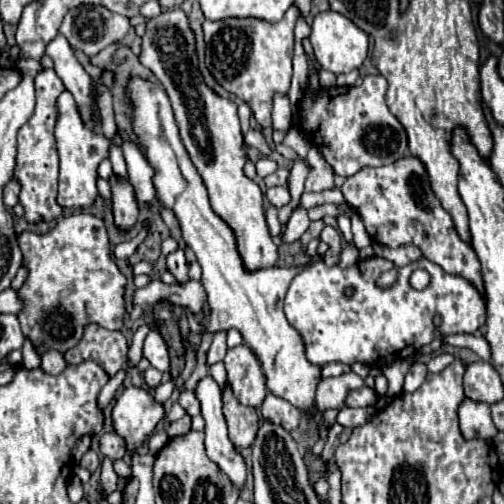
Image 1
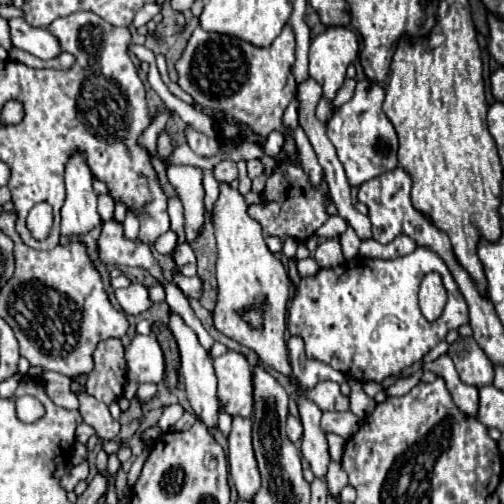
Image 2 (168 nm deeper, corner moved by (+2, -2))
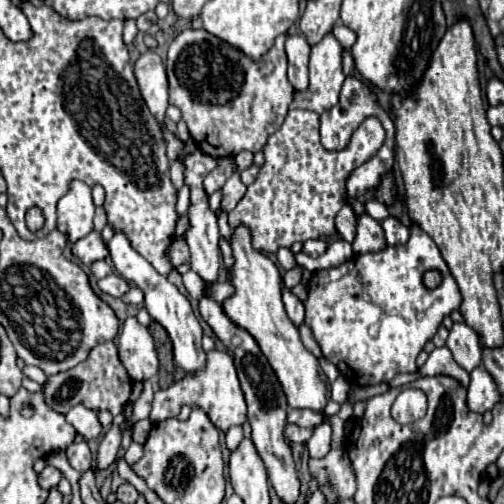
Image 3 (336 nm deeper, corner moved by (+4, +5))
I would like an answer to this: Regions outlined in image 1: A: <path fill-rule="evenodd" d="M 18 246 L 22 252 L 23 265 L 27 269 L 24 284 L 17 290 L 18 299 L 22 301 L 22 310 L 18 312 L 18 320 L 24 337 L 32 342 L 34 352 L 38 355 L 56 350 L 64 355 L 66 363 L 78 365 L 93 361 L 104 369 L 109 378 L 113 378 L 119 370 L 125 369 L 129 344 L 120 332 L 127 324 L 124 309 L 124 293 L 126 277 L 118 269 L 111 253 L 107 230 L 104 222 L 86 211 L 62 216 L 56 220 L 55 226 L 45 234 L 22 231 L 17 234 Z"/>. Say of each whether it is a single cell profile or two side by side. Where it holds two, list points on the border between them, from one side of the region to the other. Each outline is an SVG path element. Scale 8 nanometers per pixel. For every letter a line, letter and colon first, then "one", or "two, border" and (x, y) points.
A: two, border (119, 331), (108, 329), (93, 322), (82, 332), (81, 340), (64, 355)

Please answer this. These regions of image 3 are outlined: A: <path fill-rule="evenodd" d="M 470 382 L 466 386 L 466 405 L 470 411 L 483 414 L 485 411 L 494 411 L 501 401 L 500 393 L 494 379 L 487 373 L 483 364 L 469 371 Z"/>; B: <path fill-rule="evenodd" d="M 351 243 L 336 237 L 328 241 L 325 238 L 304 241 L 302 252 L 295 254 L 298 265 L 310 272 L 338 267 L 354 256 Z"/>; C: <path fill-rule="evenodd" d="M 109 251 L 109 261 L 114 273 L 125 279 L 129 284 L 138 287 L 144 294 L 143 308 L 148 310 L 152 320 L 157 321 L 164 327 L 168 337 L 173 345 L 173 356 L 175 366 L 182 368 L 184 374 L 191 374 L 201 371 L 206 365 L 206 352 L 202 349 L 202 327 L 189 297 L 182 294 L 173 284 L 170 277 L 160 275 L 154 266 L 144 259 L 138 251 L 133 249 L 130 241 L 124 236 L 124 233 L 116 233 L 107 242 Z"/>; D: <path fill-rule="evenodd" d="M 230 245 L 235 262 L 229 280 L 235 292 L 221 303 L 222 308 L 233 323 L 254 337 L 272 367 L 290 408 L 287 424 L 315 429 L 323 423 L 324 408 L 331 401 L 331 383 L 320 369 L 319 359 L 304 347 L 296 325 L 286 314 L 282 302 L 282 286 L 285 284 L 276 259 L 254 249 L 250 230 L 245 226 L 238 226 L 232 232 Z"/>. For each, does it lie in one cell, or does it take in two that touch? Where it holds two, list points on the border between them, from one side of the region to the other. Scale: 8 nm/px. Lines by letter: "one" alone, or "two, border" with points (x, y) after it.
A: one
B: two, border (329, 241), (325, 251), (316, 257), (302, 252)
C: one
D: two, border (290, 409), (292, 407), (310, 408), (322, 413)

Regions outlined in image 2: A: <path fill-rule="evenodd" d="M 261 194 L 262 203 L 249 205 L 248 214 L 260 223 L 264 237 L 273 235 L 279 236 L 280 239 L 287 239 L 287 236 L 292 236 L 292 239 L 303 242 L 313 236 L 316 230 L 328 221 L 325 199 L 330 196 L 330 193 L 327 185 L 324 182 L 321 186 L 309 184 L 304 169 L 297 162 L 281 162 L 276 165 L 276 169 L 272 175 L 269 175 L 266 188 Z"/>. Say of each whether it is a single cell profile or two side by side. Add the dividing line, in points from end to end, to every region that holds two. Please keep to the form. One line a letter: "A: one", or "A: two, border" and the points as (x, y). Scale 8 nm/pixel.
A: one

